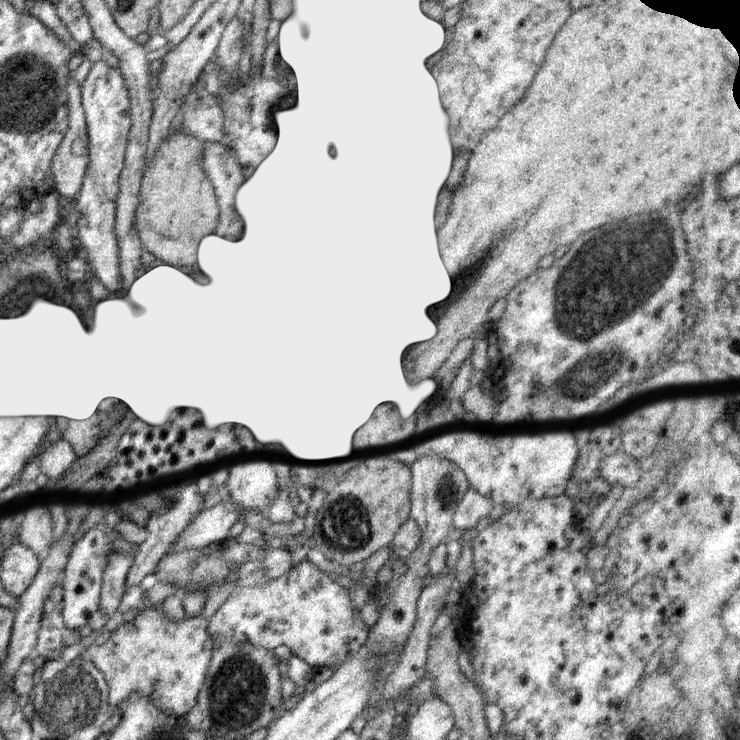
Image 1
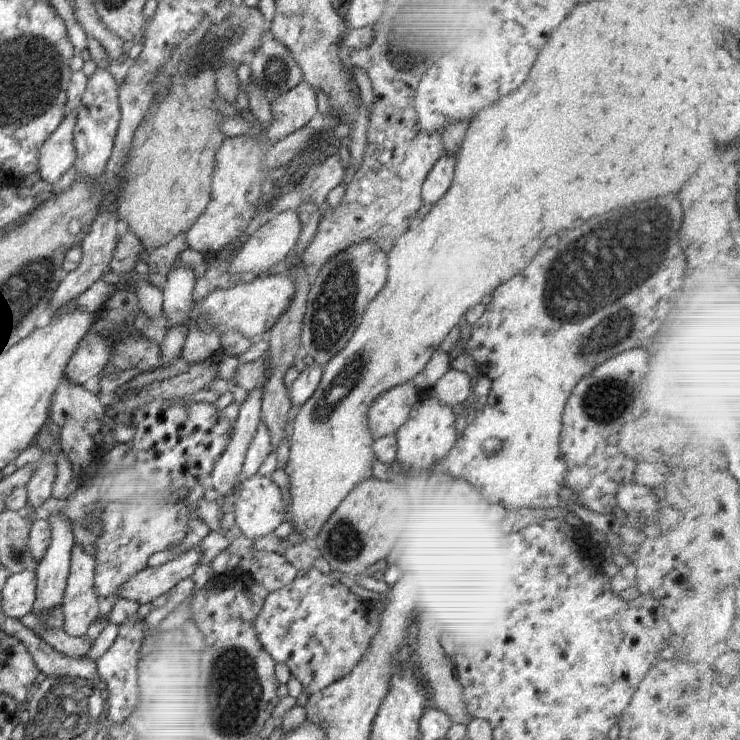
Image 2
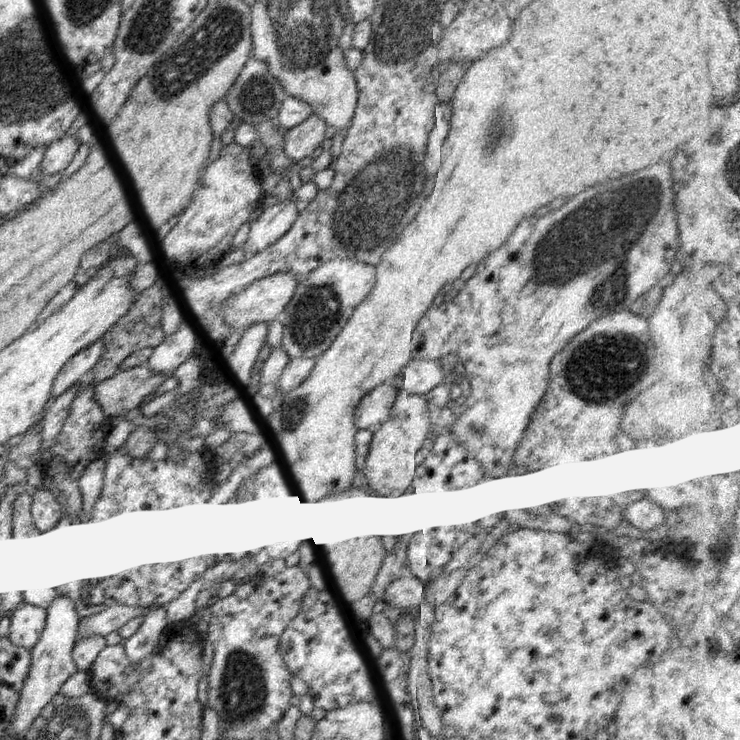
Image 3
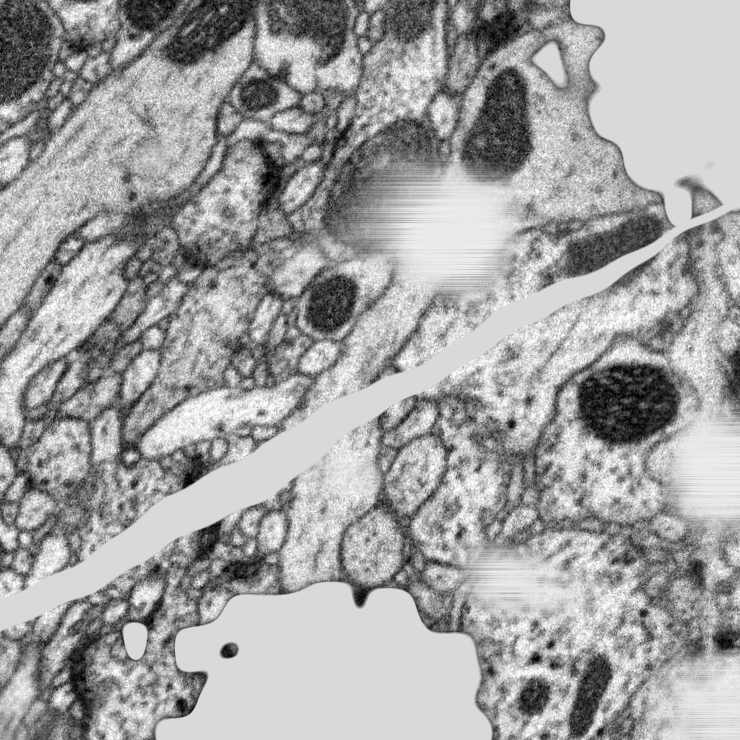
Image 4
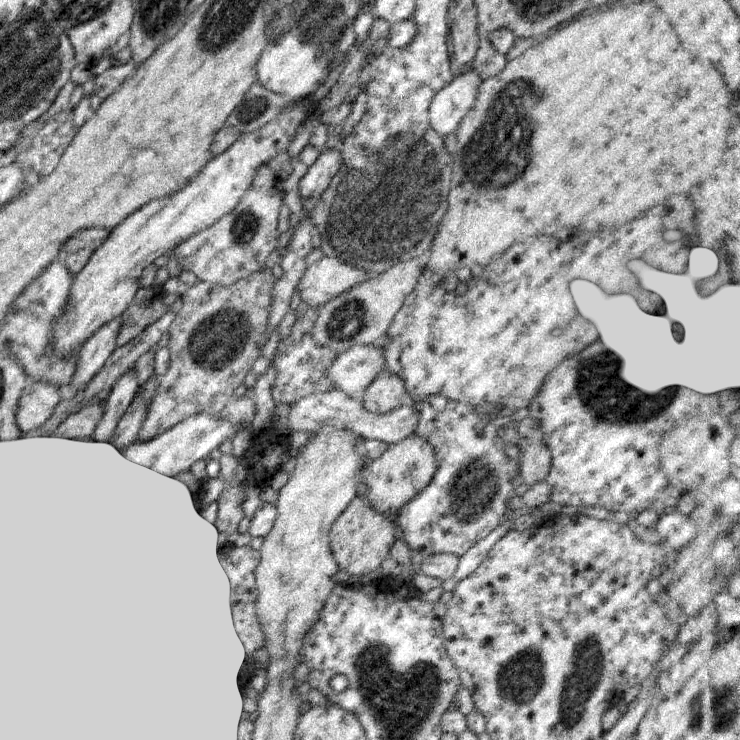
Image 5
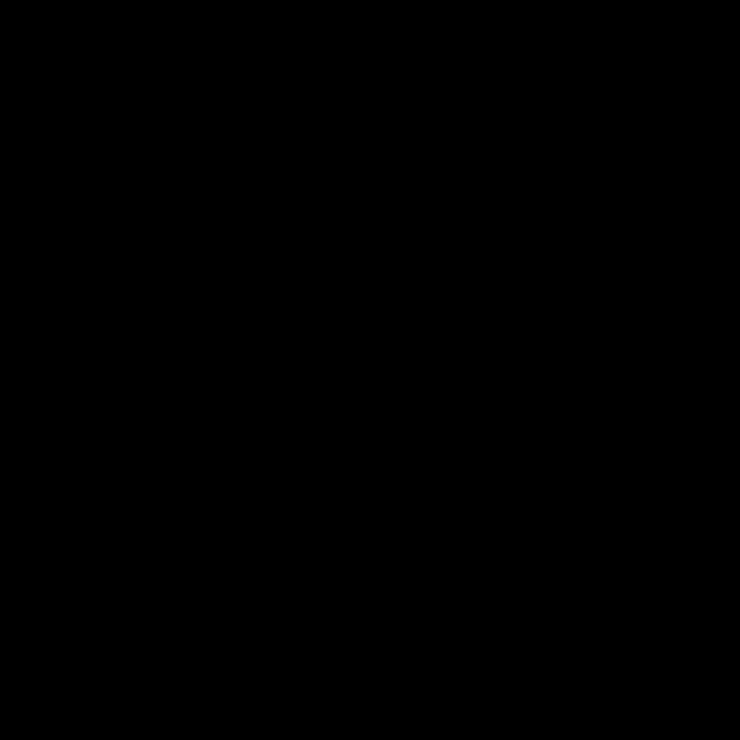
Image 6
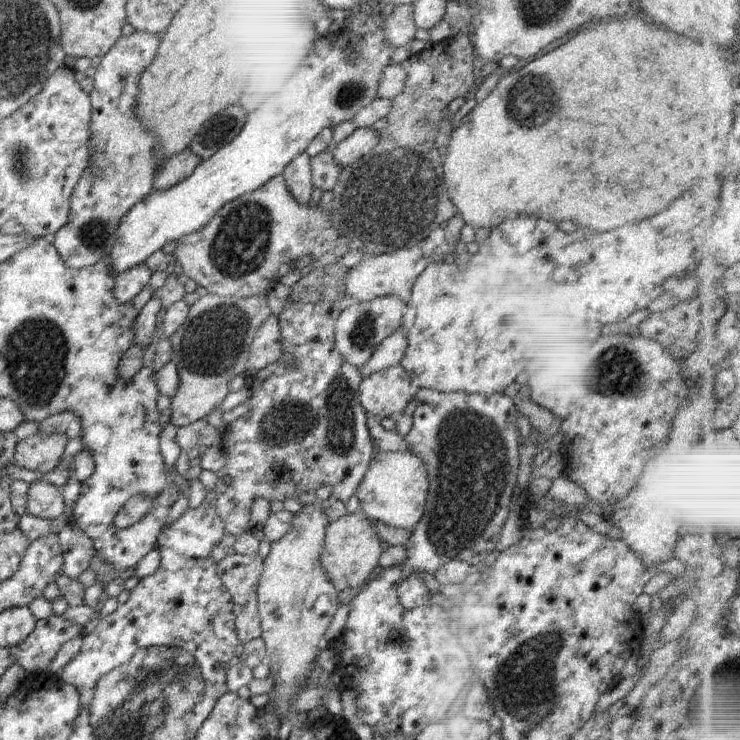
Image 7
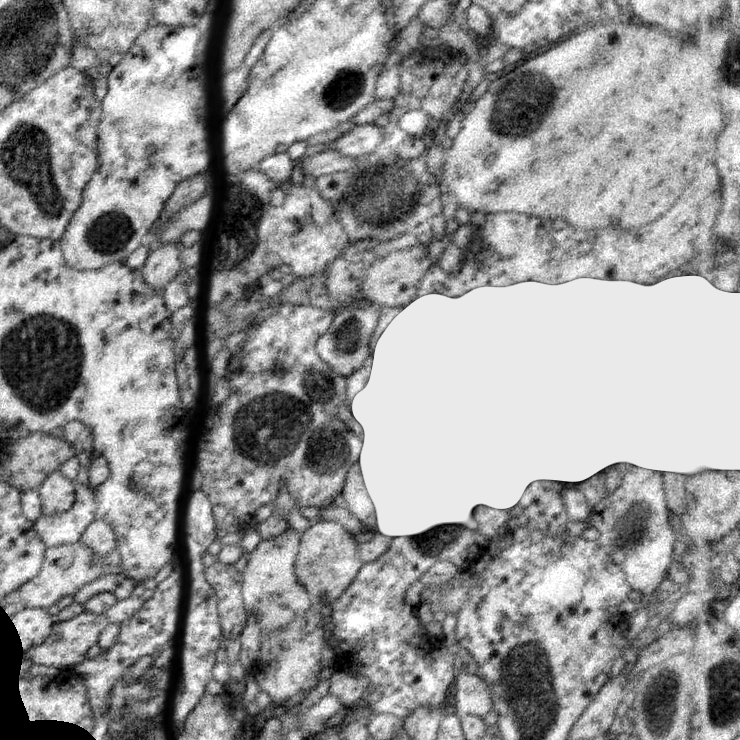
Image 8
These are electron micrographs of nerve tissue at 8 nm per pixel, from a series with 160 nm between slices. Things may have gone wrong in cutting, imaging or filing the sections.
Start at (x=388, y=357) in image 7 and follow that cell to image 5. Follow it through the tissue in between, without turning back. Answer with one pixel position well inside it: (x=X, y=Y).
(x=355, y=368)

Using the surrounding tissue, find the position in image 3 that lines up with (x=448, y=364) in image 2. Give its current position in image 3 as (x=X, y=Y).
(x=431, y=345)

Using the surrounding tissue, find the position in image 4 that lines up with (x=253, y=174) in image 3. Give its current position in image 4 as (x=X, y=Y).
(x=262, y=161)

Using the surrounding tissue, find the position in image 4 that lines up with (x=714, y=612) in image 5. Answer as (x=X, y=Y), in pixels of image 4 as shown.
(x=717, y=617)

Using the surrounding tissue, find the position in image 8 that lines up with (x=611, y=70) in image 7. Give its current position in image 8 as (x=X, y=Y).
(x=605, y=70)

